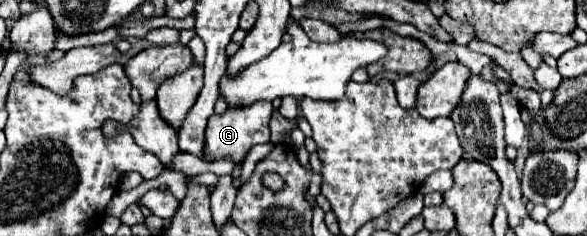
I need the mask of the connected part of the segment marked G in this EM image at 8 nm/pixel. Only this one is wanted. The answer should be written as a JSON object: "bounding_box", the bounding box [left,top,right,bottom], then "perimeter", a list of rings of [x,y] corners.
{"bounding_box":[203,103,273,165],"perimeter":[[[253,103],[249,107],[239,107],[233,111],[225,111],[223,115],[211,115],[207,129],[205,129],[205,147],[203,147],[203,161],[219,161],[229,157],[233,165],[241,165],[249,155],[251,147],[259,143],[269,143],[269,119],[273,107],[271,103]]]}

